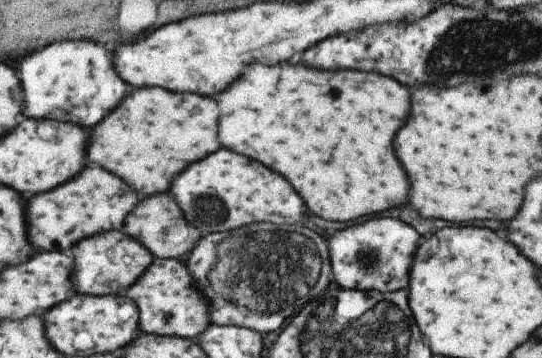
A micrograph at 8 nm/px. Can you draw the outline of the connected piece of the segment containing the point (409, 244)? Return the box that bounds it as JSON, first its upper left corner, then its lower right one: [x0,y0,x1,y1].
[329,217,419,292]

